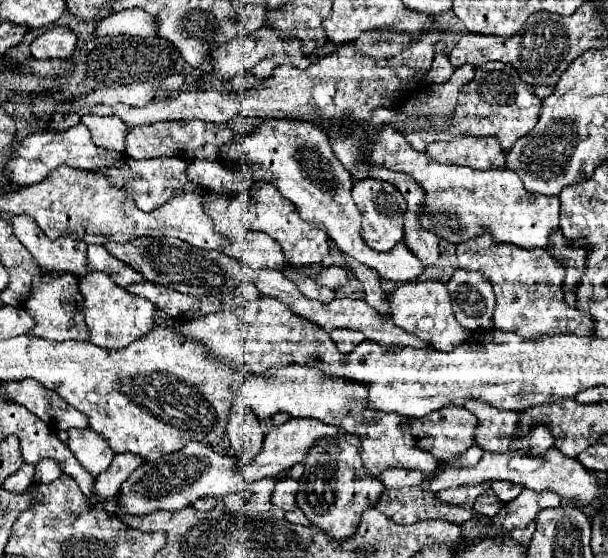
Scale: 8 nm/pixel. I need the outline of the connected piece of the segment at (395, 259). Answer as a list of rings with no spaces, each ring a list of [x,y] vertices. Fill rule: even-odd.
[[[260,120],[252,132],[234,134],[232,142],[220,148],[218,162],[222,162],[228,170],[250,172],[254,180],[274,184],[290,202],[298,206],[302,218],[324,226],[330,240],[334,240],[346,256],[374,268],[384,280],[412,282],[424,272],[424,264],[404,242],[398,242],[398,246],[390,252],[376,252],[366,244],[362,238],[362,212],[352,200],[354,180],[334,158],[328,134],[320,126],[308,120]]]

